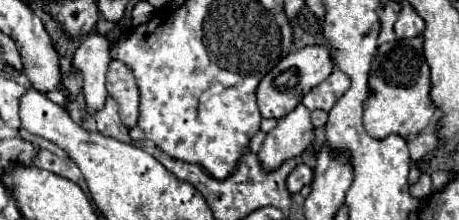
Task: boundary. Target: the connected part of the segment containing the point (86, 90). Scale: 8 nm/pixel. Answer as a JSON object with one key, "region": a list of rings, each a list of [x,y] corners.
{"region":[[[91,33],[81,39],[81,45],[73,57],[73,67],[83,77],[83,97],[87,111],[99,111],[105,105],[105,73],[109,63],[109,41],[103,35]]]}

